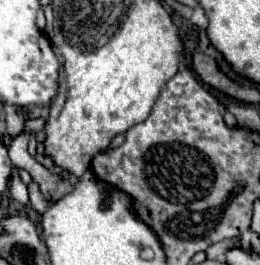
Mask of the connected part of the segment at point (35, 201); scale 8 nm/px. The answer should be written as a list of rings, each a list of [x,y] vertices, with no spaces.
[[[33,181],[27,186],[29,193],[29,206],[35,210],[35,212],[39,212],[39,214],[43,214],[47,208],[49,208],[49,202],[43,198],[43,194],[39,192],[39,187]]]

